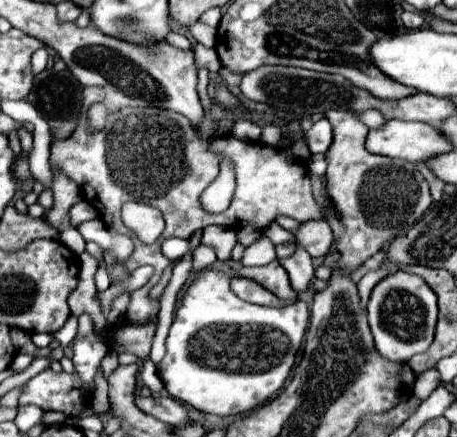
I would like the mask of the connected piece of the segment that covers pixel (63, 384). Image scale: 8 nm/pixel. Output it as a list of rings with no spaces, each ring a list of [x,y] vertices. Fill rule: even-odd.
[[[51,369],[31,377],[21,391],[19,403],[39,405],[45,411],[61,411],[65,415],[79,415],[91,399],[89,389],[79,375],[53,373]]]

